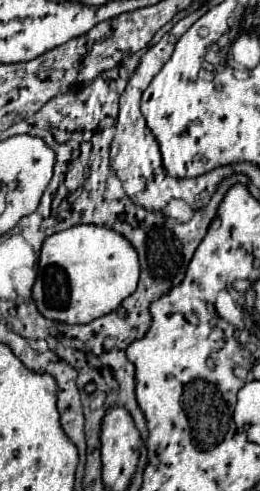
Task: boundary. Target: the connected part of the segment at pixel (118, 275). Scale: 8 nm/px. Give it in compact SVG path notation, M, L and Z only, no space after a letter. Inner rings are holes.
M74 225L44 239L32 299L46 319L90 323L136 291L140 263L130 241L104 225Z

